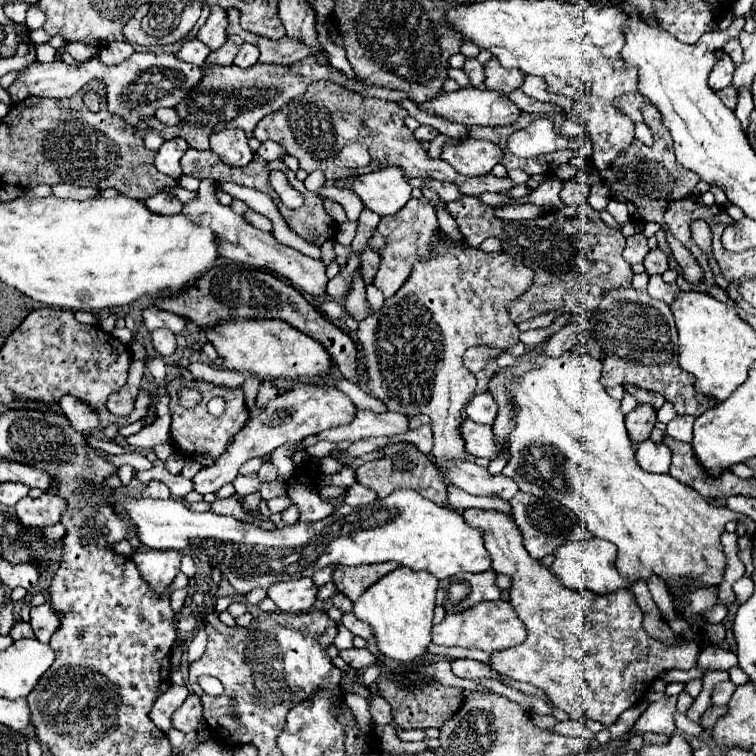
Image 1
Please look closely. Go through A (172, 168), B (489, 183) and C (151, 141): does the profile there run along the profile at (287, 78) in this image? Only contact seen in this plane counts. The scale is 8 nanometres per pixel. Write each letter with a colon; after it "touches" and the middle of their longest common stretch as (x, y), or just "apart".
A: touches (180, 137)
B: touches (324, 80)
C: touches (157, 130)

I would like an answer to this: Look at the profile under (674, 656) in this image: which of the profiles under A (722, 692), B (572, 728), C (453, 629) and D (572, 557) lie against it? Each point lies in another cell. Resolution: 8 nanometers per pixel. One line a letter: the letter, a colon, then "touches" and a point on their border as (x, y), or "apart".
A: apart
B: touches (576, 720)
C: touches (524, 625)
D: touches (583, 590)

